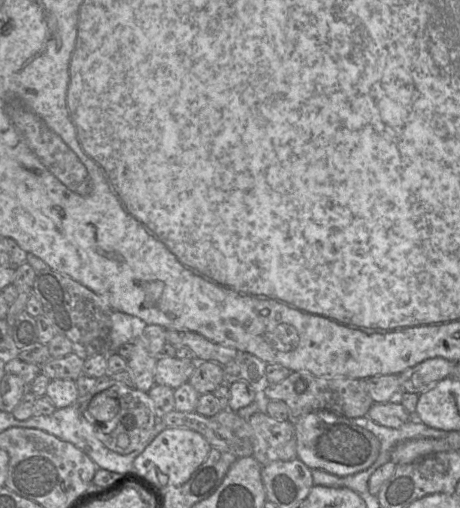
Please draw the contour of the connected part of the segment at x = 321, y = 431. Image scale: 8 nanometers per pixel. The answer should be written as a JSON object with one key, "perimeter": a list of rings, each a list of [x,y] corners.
{"perimeter":[[[327,410],[315,411],[296,419],[294,426],[297,458],[310,469],[321,469],[345,477],[369,468],[379,455],[378,438],[342,415]]]}

